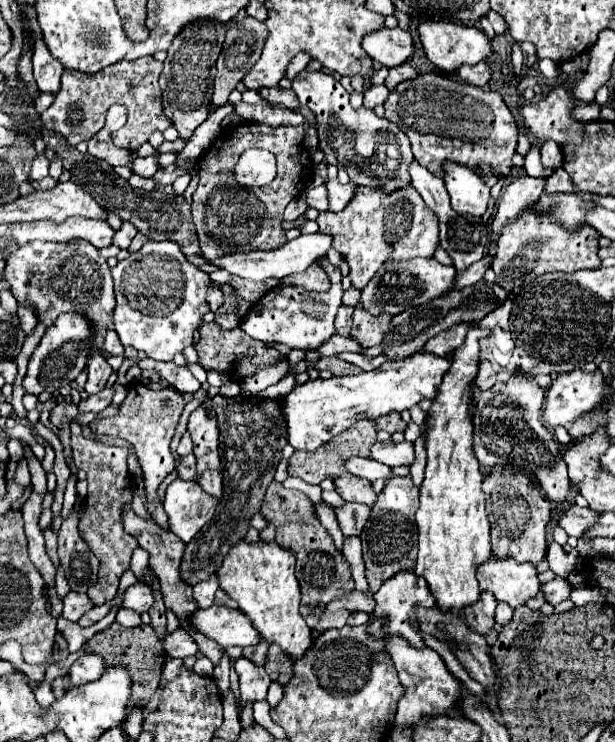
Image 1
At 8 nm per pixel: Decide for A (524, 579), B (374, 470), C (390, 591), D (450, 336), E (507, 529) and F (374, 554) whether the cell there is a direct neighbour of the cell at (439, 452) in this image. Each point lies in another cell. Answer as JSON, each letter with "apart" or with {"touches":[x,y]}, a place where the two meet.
{"A":{"touches":[475,572]},"B":"apart","C":{"touches":[427,585]},"D":{"touches":[461,342]},"E":{"touches":[487,514]},"F":{"touches":[416,529]}}

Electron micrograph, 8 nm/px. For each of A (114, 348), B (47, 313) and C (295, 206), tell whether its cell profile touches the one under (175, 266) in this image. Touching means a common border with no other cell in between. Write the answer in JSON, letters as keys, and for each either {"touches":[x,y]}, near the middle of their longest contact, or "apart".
{"A":{"touches":[117,335]},"B":{"touches":[114,297]},"C":"apart"}

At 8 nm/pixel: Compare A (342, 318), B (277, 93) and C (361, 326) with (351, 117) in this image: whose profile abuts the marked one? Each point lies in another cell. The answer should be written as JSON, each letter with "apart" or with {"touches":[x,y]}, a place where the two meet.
{"A":"apart","B":{"touches":[296,96]},"C":"apart"}

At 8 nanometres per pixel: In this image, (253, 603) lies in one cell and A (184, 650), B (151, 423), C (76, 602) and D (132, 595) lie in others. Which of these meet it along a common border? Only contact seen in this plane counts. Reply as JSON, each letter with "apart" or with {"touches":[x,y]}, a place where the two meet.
{"A":"apart","B":"apart","C":"apart","D":"apart"}

